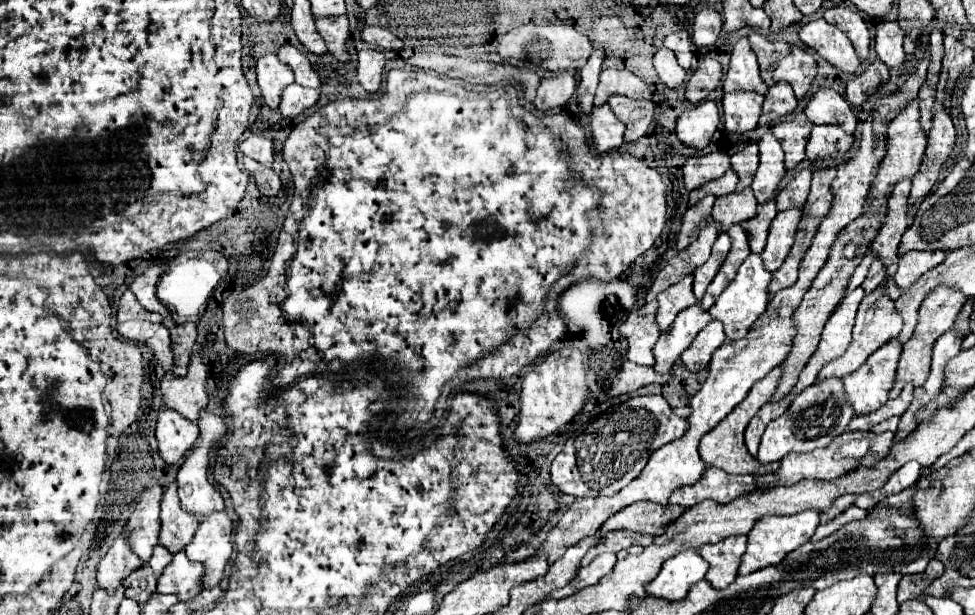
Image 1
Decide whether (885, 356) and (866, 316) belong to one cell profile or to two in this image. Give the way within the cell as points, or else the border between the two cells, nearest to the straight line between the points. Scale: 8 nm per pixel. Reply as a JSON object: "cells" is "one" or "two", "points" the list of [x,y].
{"cells":"two","points":[[844,378],[858,370],[861,364],[875,350],[878,350],[883,344],[896,337]]}

